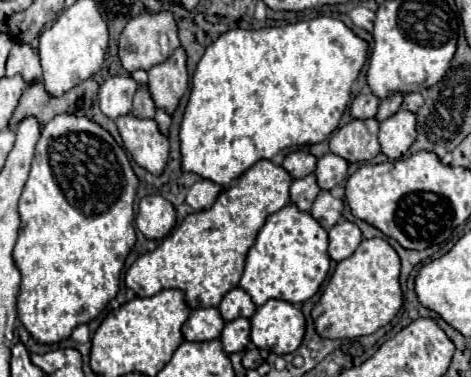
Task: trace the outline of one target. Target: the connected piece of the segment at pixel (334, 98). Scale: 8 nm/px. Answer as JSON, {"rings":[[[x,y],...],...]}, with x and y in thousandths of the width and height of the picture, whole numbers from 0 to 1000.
{"rings":[[[677,42],[665,53],[648,53],[648,58],[631,58],[631,64],[614,64],[614,69],[588,69],[588,74],[554,74],[554,80],[486,80],[478,90],[469,90],[448,122],[439,122],[431,154],[418,170],[418,186],[410,196],[410,228],[406,228],[406,249],[401,249],[401,271],[393,281],[393,302],[389,302],[389,324],[384,324],[384,345],[380,345],[380,371],[384,371],[384,446],[393,456],[410,456],[423,462],[435,477],[448,477],[473,499],[482,499],[499,472],[507,472],[524,446],[533,446],[541,430],[550,424],[575,424],[584,408],[609,398],[609,393],[643,393],[643,387],[660,387],[673,382],[682,371],[690,371],[715,334],[724,318],[724,302],[732,297],[741,265],[745,265],[745,228],[758,212],[771,170],[779,159],[779,111],[758,101],[724,53],[711,48],[694,48],[694,42]]]}

